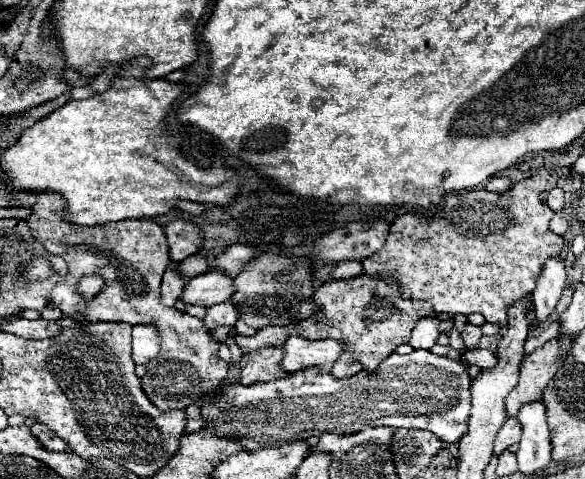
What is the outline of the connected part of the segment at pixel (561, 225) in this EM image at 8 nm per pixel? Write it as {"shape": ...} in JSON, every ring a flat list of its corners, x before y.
{"shape":[[557,211,551,219,551,231,557,233,557,235,563,235,567,229,567,217,565,217,565,211]]}

